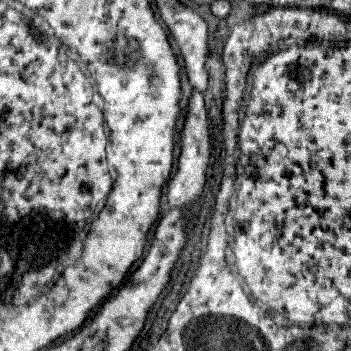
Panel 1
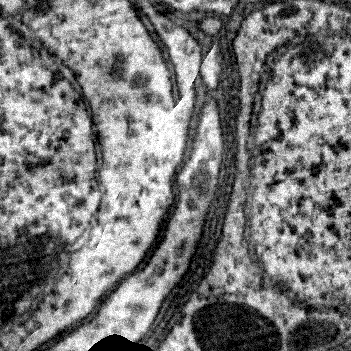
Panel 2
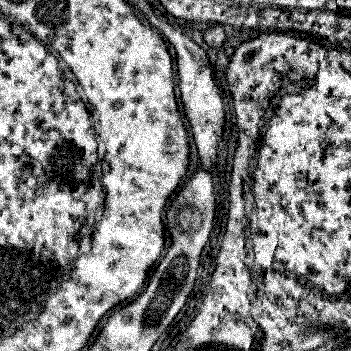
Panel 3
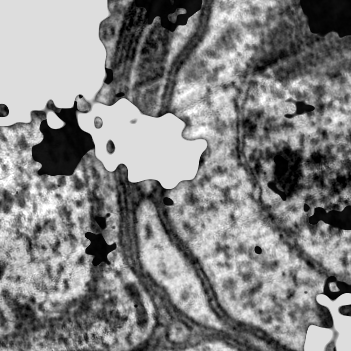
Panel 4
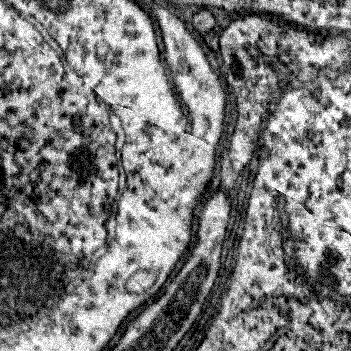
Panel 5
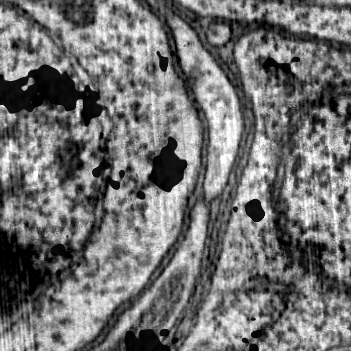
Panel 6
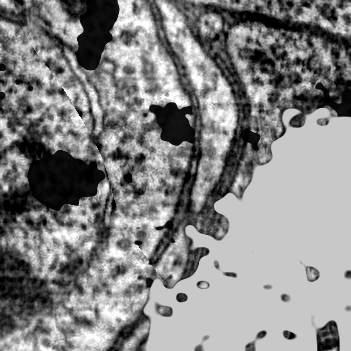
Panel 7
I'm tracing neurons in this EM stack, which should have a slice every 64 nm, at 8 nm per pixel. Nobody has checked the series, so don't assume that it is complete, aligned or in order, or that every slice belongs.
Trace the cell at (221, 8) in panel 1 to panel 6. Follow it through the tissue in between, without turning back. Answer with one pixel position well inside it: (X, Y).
(219, 33)

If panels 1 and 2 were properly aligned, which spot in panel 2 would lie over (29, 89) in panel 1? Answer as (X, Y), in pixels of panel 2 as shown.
(20, 103)

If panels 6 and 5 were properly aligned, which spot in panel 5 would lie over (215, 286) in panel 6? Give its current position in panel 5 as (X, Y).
(230, 294)

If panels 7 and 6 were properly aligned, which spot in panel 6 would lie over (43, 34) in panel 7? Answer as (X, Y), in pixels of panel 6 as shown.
(51, 48)

